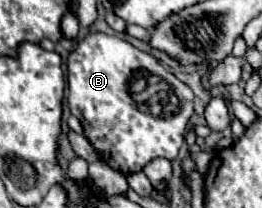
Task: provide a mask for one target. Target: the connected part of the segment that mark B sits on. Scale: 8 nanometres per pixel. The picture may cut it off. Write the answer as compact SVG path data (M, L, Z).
M90 32L84 40L76 42L68 56L68 108L72 116L82 122L82 136L92 144L102 162L126 176L140 172L150 160L158 156L168 160L178 156L178 150L184 144L188 120L194 112L192 102L194 94L184 82L180 82L154 56L138 50L118 36Z

